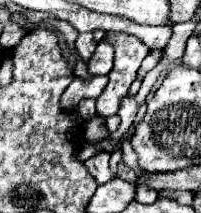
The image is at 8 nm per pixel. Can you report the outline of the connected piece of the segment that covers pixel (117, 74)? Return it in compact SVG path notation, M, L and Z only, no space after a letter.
M106 32L104 42L114 48L114 68L108 74L108 86L96 100L96 110L100 116L112 116L118 112L118 104L128 94L142 60L150 54L150 48L146 48L142 40L122 32Z

